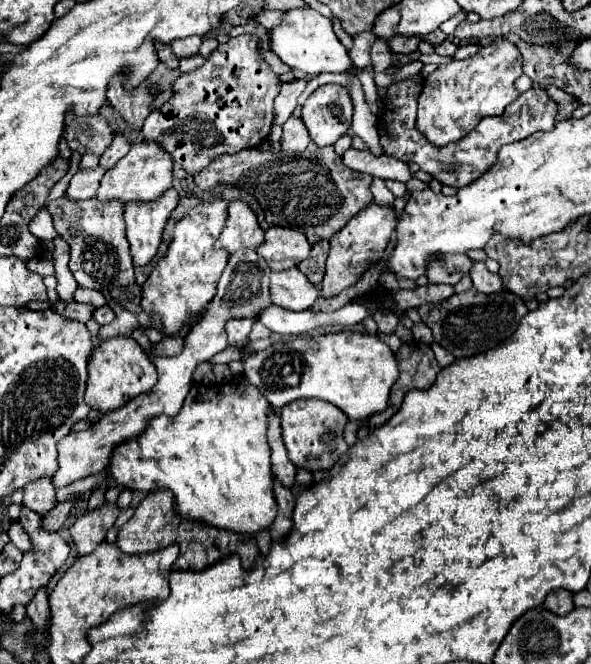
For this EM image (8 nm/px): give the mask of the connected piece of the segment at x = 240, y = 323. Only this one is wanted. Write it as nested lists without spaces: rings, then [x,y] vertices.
[[[228,320],[226,324],[226,334],[228,334],[228,344],[240,344],[244,346],[248,342],[248,332],[252,330],[252,320]]]

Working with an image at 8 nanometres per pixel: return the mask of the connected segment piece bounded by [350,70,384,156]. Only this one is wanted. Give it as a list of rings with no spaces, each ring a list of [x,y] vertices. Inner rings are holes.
[[[352,70],[352,90],[350,90],[352,102],[354,102],[354,118],[352,118],[352,130],[364,140],[366,148],[374,156],[382,156],[384,150],[380,146],[380,136],[376,128],[376,116],[370,112],[366,100],[364,100],[364,90],[358,80],[358,76]]]

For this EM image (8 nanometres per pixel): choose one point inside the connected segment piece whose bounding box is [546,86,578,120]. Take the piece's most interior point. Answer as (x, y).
(567, 104)

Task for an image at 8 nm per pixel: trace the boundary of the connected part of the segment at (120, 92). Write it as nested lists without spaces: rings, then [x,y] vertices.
[[[160,62],[148,80],[140,82],[136,88],[132,88],[132,92],[124,92],[124,82],[120,76],[116,76],[116,80],[108,84],[108,100],[124,116],[130,128],[142,128],[146,116],[172,96],[170,84],[178,78],[178,74],[180,70],[166,68]]]

